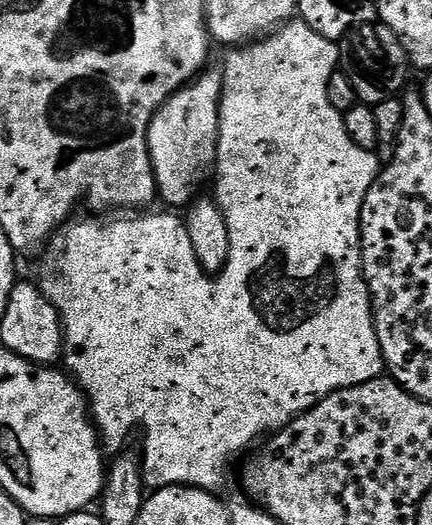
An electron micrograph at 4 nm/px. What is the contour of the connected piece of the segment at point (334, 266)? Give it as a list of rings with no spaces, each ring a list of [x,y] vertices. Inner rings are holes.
[[[293,19],[287,25],[281,25],[275,33],[243,47],[233,48],[229,53],[232,54],[228,62],[222,65],[224,93],[220,96],[220,142],[214,170],[214,200],[220,206],[230,231],[230,259],[222,272],[209,276],[200,268],[198,259],[192,253],[190,235],[183,220],[175,221],[171,212],[144,211],[139,215],[116,215],[113,221],[73,220],[63,226],[64,250],[60,253],[60,274],[42,285],[44,294],[60,313],[60,324],[64,326],[63,364],[68,364],[67,372],[88,398],[92,419],[103,444],[109,450],[120,451],[125,448],[124,440],[139,425],[148,432],[142,444],[142,472],[145,486],[152,491],[165,489],[167,485],[219,490],[219,485],[228,477],[232,460],[239,453],[247,454],[257,442],[286,428],[296,417],[314,408],[323,397],[329,397],[334,391],[342,391],[346,387],[373,381],[386,369],[372,320],[372,298],[368,296],[368,284],[364,281],[364,263],[360,251],[362,203],[382,166],[373,150],[358,147],[358,143],[346,135],[344,118],[328,98],[328,84],[338,72],[340,64],[340,46],[318,35],[318,31],[311,29],[305,21]],[[231,161],[236,164],[236,174],[232,174],[228,166]],[[255,189],[256,209],[247,209],[244,196]]]

